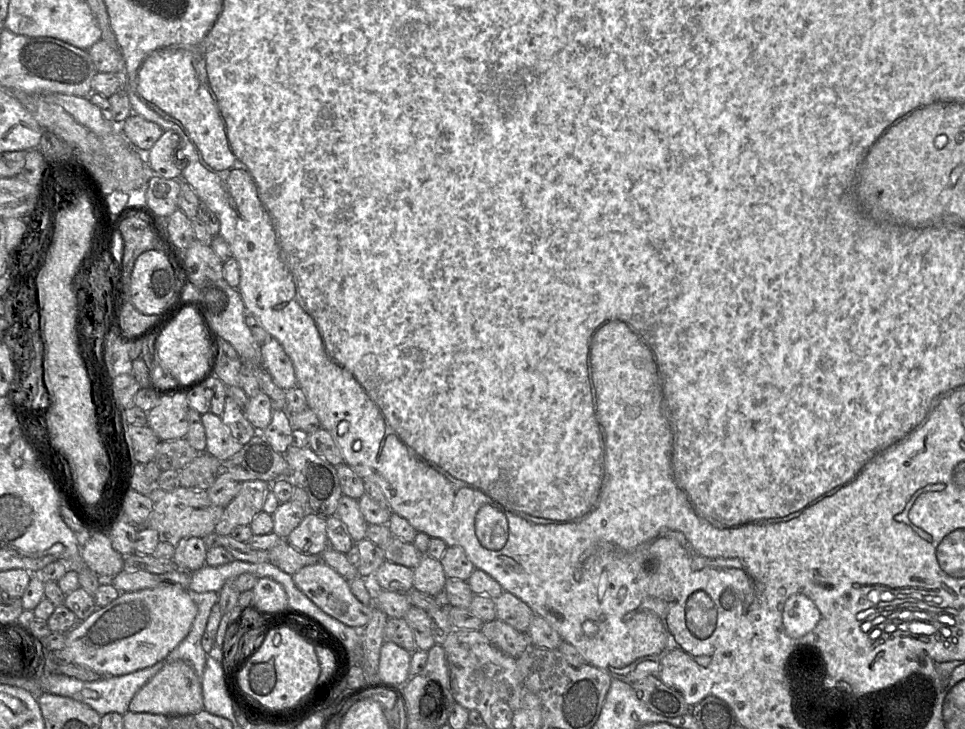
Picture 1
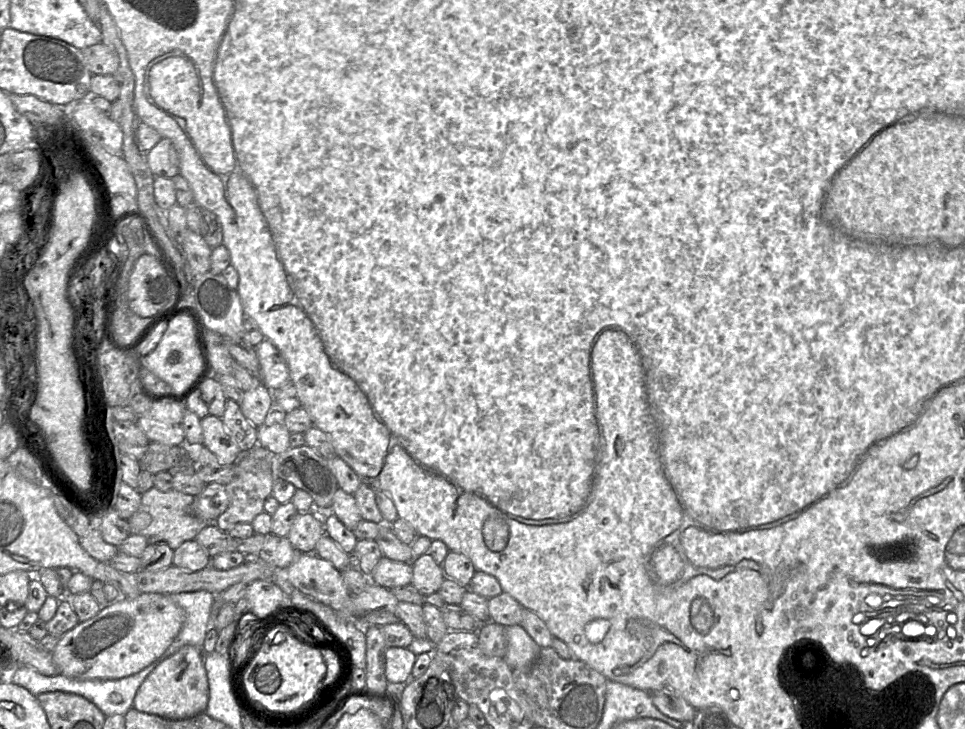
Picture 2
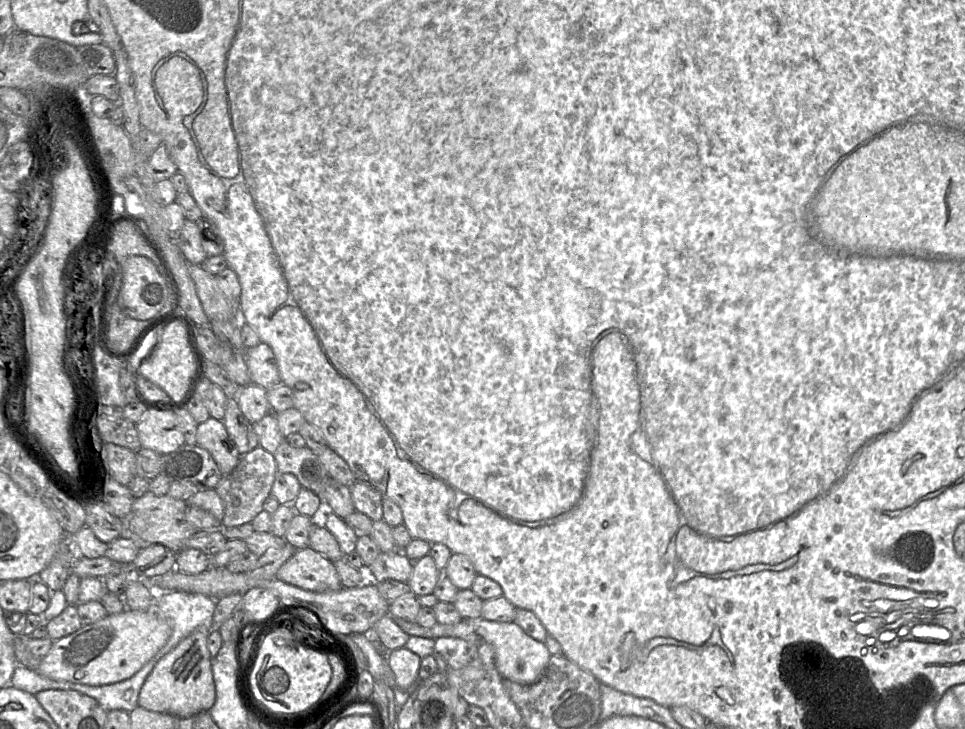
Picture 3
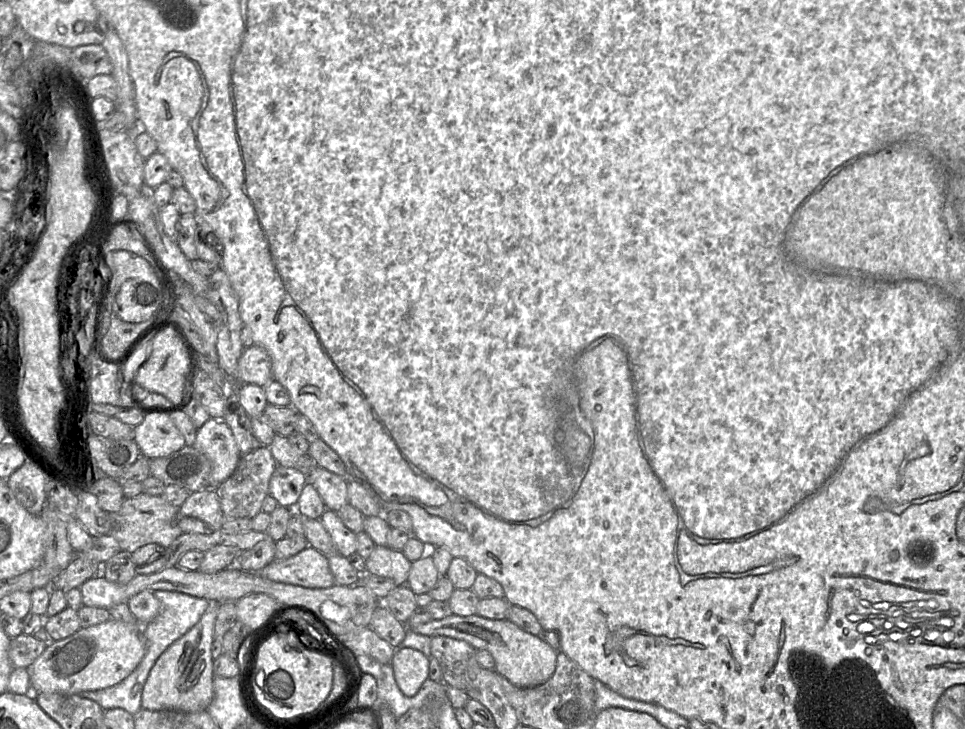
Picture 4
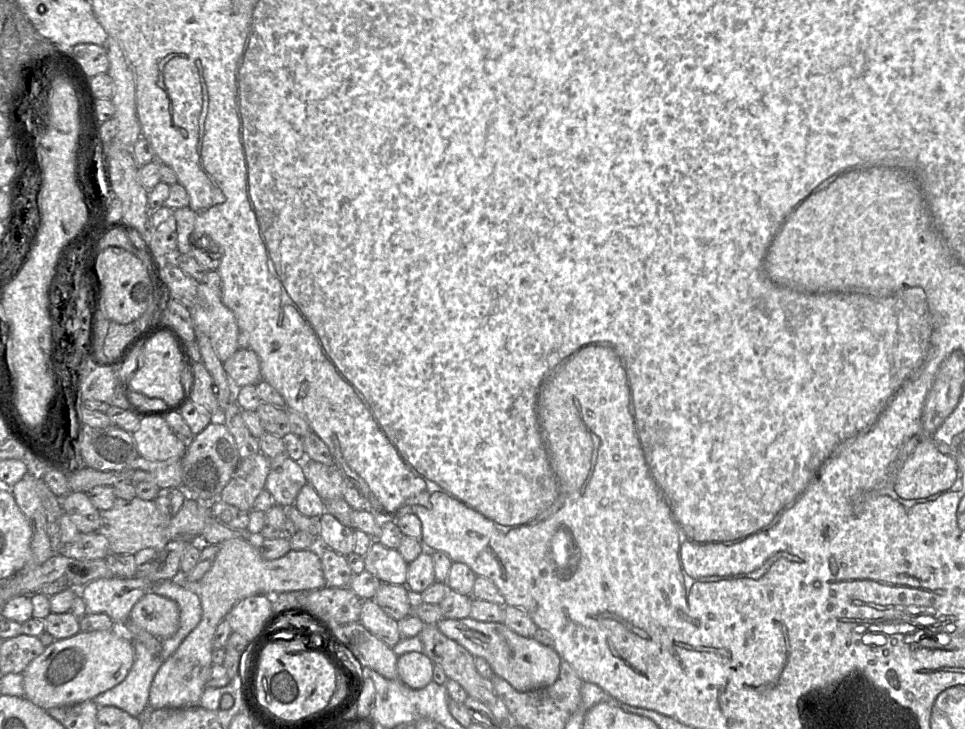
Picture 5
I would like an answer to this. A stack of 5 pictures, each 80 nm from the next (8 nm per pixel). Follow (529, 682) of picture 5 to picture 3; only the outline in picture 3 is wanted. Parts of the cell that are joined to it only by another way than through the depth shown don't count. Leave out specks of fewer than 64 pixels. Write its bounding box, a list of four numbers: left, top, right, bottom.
[393,617,551,685]

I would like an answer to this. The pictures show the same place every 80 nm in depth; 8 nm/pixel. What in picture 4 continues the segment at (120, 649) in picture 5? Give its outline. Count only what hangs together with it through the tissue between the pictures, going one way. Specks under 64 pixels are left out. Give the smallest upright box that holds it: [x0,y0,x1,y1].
[27,619,146,694]

